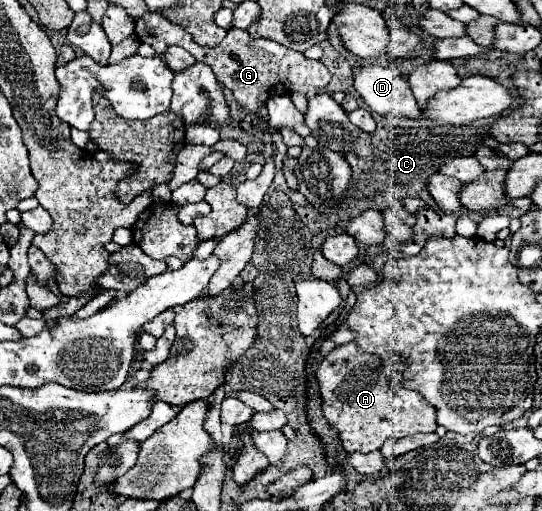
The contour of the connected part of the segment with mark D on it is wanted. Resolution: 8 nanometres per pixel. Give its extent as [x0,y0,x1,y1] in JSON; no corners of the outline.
[353,64,421,118]

